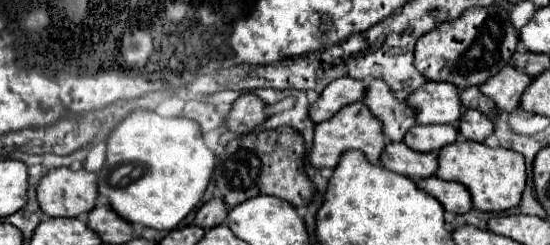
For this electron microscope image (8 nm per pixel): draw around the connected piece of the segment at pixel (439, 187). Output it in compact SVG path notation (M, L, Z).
M432 175L432 177L416 181L416 185L418 189L436 197L442 203L442 207L450 213L466 213L472 209L470 193L466 191L466 187L462 187L462 183L442 181L436 175Z

